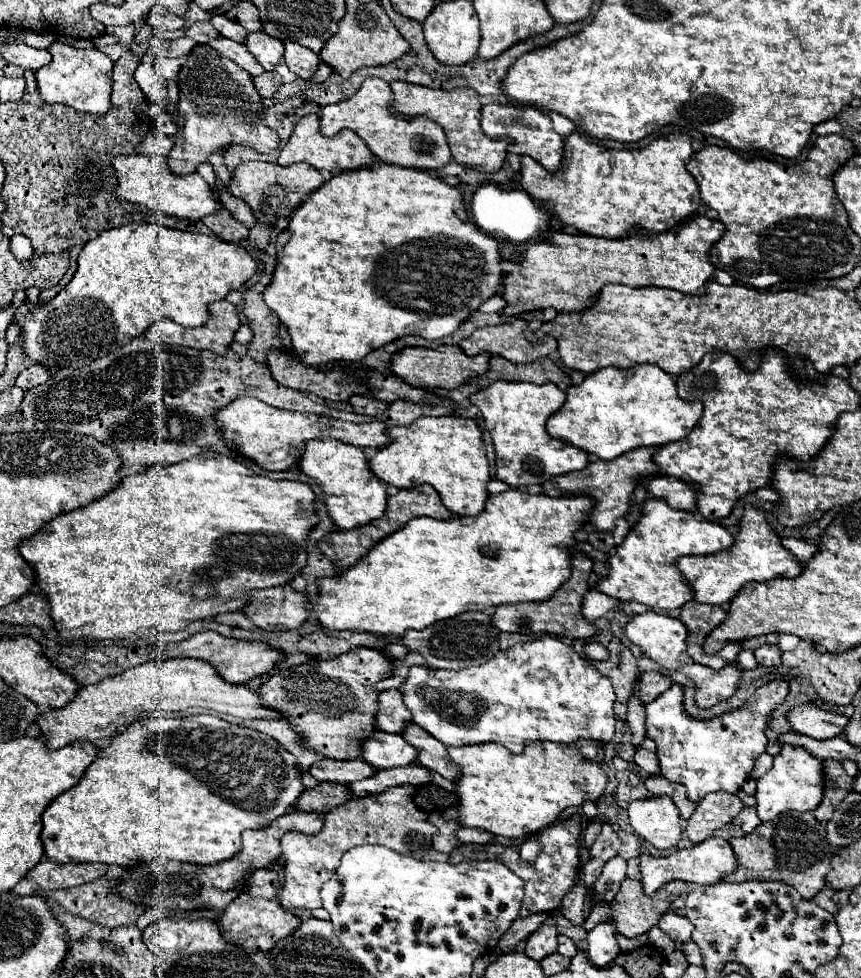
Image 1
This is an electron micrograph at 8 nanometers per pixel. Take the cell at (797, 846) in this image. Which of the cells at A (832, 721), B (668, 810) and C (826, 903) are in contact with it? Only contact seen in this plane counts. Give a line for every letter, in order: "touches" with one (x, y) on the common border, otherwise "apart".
A: apart
B: apart
C: touches (817, 893)

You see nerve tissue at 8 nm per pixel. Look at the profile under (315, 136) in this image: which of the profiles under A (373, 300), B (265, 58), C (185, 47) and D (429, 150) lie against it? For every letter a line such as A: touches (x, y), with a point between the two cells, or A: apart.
A: touches (356, 168)
B: apart
C: apart
D: touches (348, 129)

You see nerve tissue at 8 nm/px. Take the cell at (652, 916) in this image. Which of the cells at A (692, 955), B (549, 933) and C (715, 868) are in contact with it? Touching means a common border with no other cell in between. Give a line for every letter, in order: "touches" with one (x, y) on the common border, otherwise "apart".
A: apart
B: apart
C: touches (642, 889)

